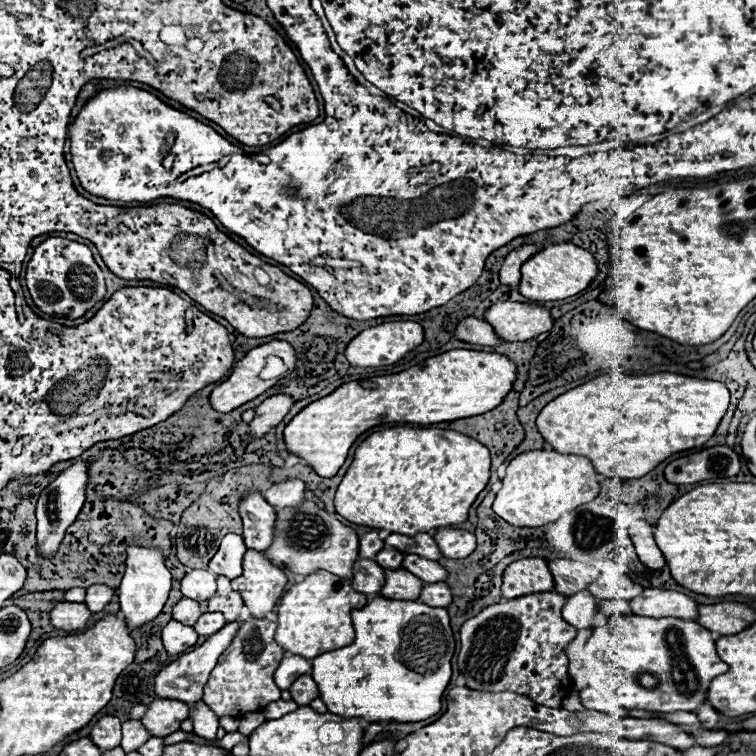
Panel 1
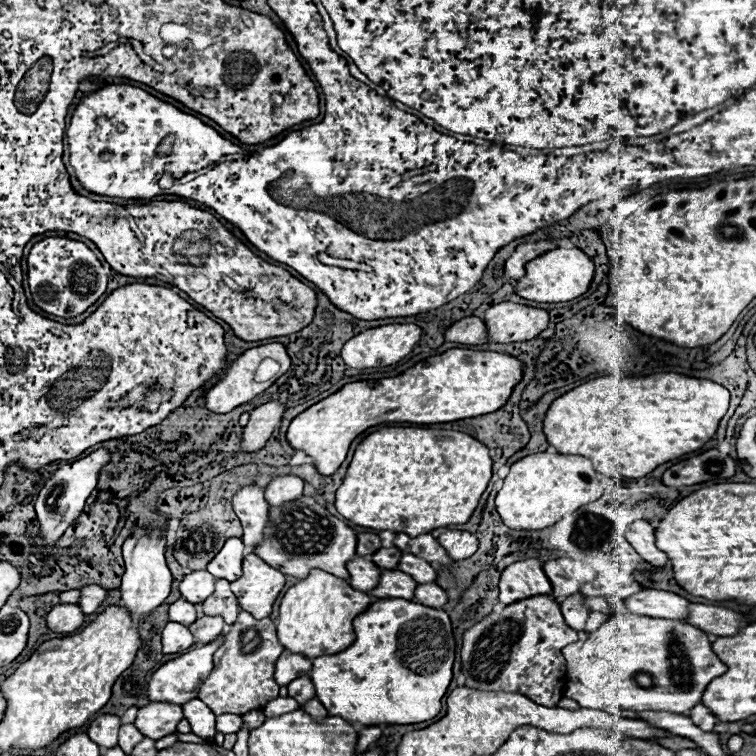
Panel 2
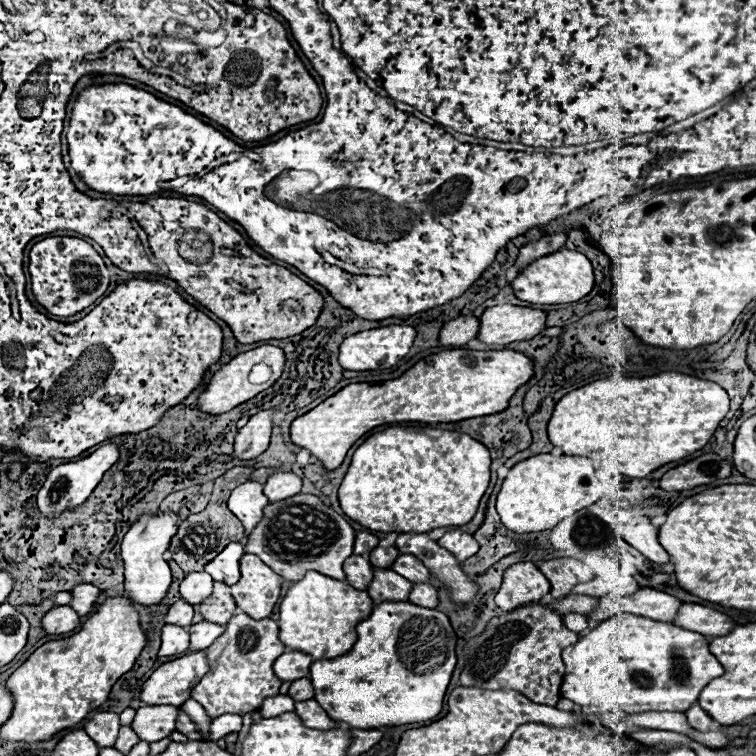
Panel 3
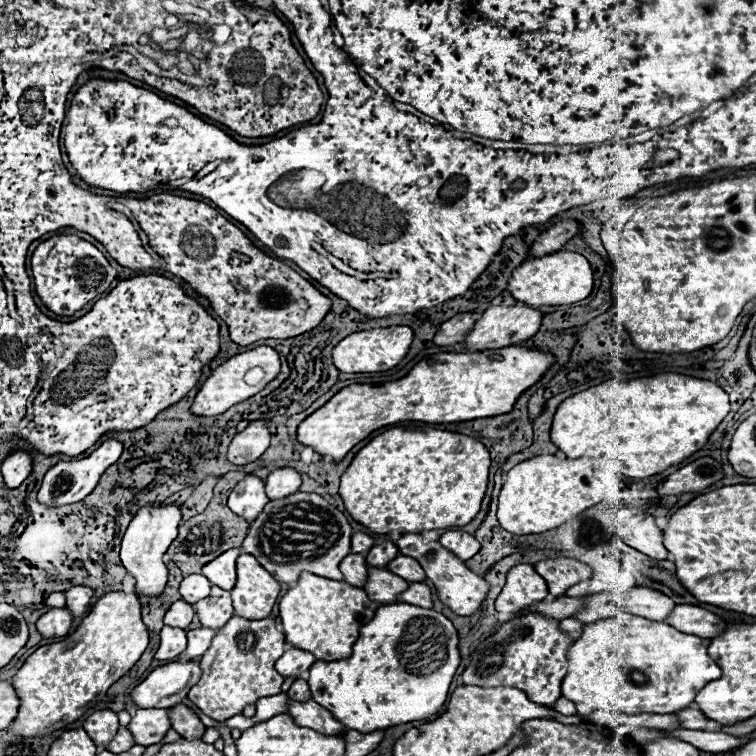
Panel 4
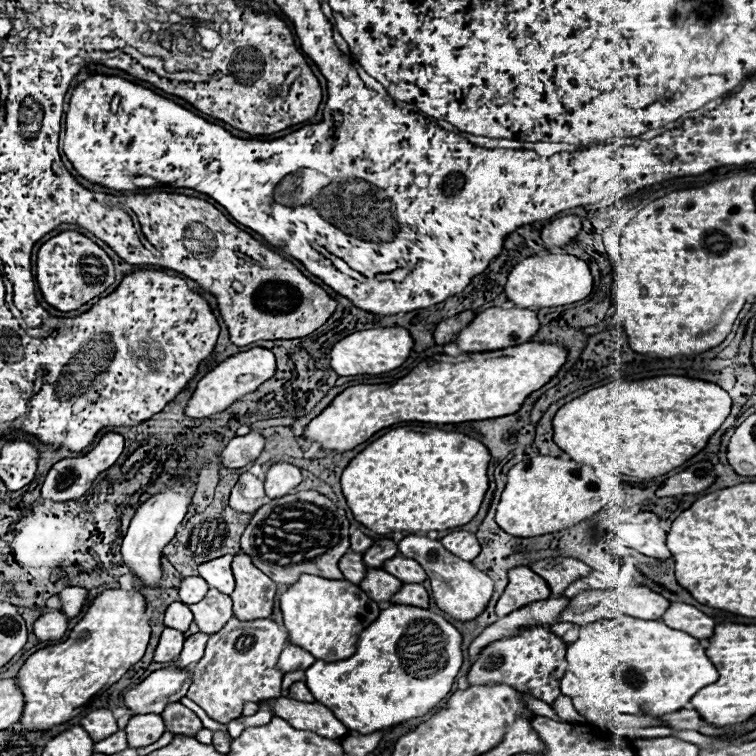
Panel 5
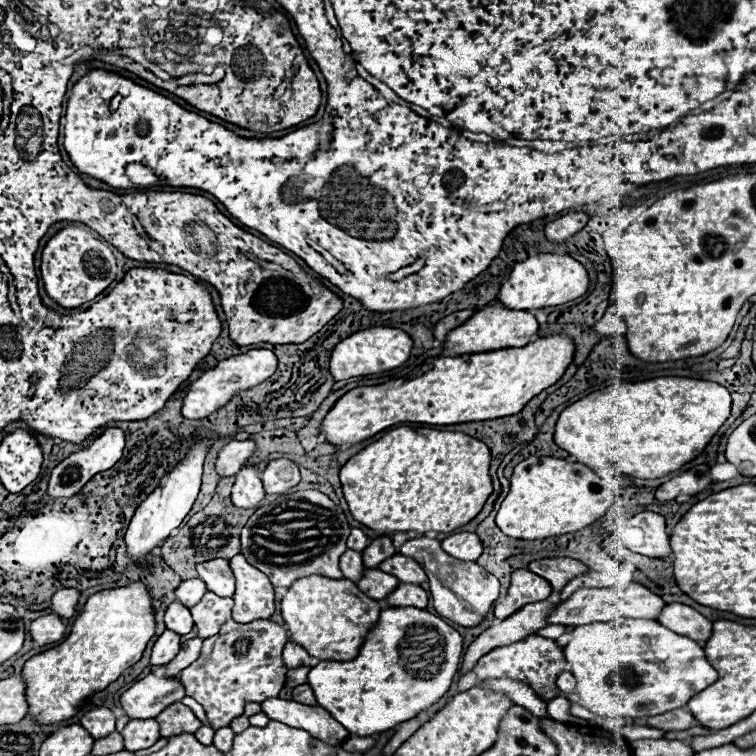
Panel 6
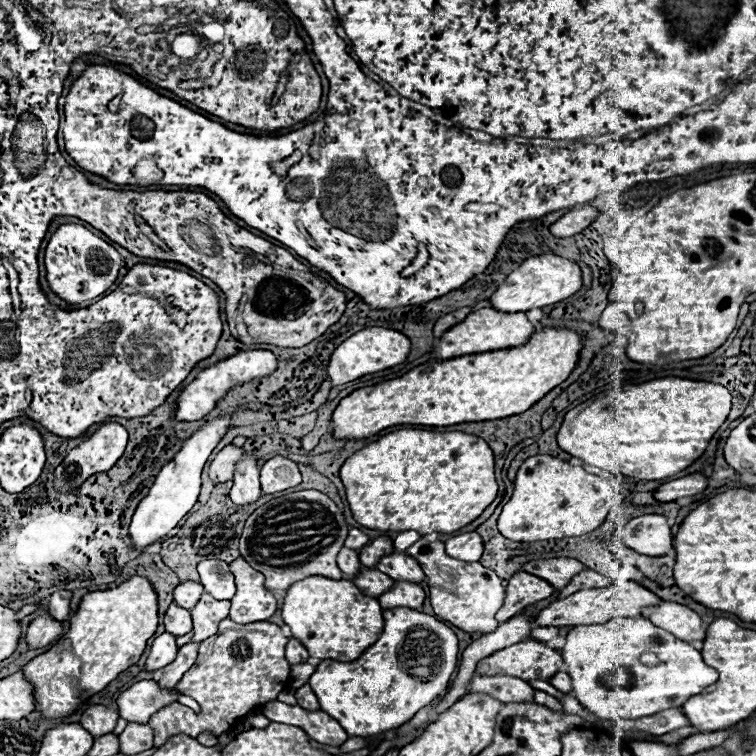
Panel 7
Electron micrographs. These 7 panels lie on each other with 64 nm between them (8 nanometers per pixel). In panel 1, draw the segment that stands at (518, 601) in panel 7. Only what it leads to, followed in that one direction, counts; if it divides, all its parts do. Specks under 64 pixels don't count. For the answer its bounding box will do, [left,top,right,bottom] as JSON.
[502,558,554,598]

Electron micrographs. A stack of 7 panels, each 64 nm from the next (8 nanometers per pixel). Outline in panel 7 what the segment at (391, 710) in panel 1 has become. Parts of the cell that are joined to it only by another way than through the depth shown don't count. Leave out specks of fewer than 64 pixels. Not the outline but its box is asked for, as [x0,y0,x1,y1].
[308,608,458,736]

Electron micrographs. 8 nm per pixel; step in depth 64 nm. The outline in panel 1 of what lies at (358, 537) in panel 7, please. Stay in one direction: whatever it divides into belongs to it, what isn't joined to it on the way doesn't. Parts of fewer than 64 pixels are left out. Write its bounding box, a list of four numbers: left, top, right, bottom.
[360,532,384,558]

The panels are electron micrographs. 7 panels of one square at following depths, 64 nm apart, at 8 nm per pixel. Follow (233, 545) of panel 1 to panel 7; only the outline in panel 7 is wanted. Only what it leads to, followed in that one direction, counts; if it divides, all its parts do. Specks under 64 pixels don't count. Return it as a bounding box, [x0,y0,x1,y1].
[198,560,236,600]

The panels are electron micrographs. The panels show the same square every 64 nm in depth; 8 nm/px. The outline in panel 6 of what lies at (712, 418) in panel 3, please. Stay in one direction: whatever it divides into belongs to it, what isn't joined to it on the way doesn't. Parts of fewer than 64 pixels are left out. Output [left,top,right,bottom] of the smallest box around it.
[554,376,730,480]

